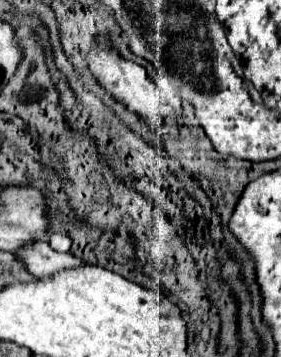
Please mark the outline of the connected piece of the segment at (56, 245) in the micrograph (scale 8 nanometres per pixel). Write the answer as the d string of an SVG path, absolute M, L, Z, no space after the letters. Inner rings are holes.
M53 233L53 235L49 237L49 245L51 245L55 251L65 253L65 251L71 249L71 239L69 239L69 235L65 235L65 233Z

